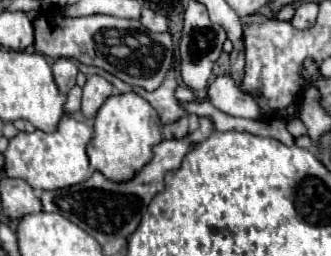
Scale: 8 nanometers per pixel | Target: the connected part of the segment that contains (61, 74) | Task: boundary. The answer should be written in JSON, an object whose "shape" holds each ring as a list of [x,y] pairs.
{"shape":[[[57,59],[53,63],[53,79],[57,81],[57,89],[61,93],[69,93],[75,87],[77,77],[77,65],[71,59]]]}

